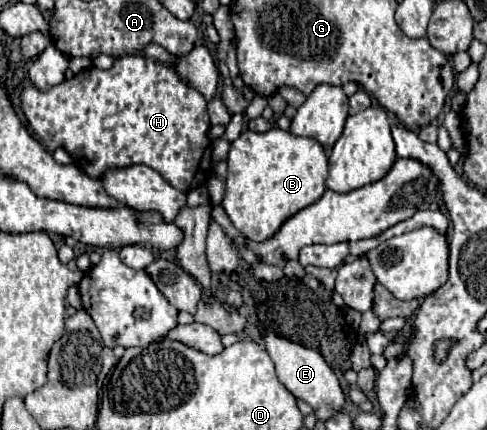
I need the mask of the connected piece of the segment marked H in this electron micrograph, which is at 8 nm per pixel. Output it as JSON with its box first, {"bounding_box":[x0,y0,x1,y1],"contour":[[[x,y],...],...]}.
{"bounding_box":[22,55,214,193],"contour":[[[146,55],[118,57],[108,71],[88,67],[48,91],[26,87],[22,91],[22,113],[26,115],[28,125],[36,133],[38,141],[50,153],[60,147],[66,149],[74,163],[94,179],[100,179],[108,167],[142,163],[158,171],[174,189],[188,193],[202,187],[214,171],[206,99],[196,89],[182,83],[170,65],[158,63]]]}

